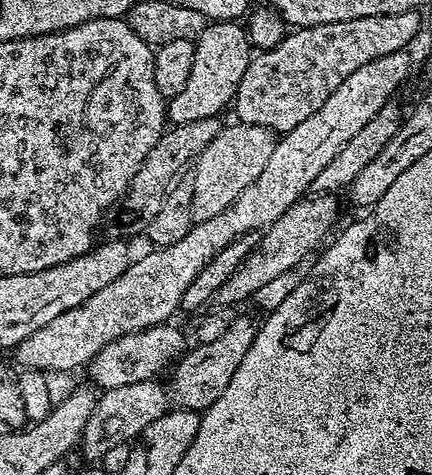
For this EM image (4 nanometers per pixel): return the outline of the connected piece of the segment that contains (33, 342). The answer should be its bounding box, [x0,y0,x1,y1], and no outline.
[18,50,412,372]

